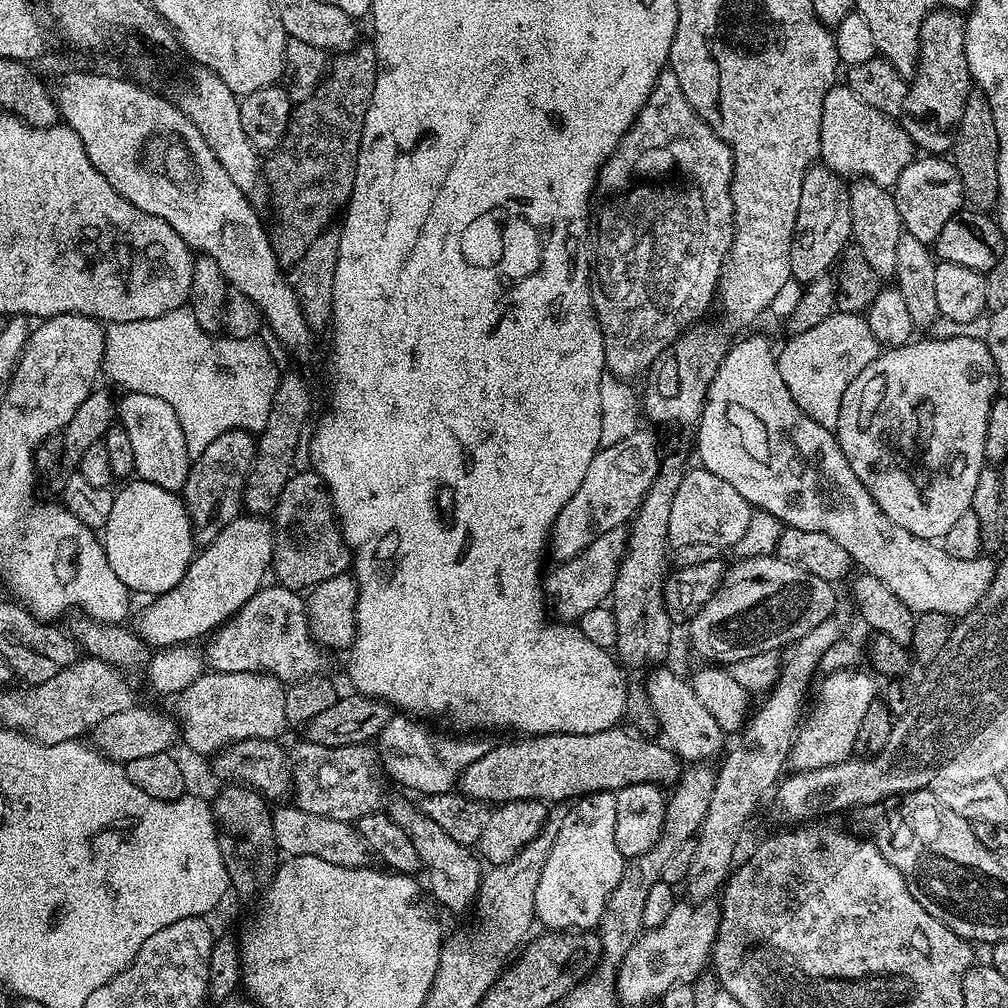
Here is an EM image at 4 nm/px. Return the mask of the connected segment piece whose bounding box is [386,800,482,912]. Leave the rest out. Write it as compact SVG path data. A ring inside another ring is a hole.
M392 800L388 804L387 801L386 811L395 824L402 826L418 854L423 871L428 871L428 888L432 891L433 898L452 912L460 912L463 908L471 909L480 892L482 875L477 853L469 845L454 842L454 838L450 838L434 822L430 822L415 803Z

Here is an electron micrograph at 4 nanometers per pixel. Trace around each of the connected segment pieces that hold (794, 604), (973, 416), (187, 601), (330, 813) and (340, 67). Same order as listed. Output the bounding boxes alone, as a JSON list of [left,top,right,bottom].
[[687,554,837,666],[834,337,1002,542],[138,514,274,650],[288,742,382,822],[264,43,376,266]]

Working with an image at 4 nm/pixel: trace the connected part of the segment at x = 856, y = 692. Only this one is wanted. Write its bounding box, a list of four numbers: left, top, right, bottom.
[790,670,877,771]

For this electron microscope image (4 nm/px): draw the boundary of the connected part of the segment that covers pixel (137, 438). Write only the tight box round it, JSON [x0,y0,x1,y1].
[118,392,190,493]

